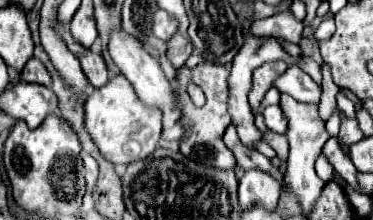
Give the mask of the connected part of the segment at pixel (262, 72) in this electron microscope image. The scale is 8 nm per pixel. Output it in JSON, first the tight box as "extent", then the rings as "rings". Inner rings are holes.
{"extent":[248,61,288,109],"rings":[[[272,61],[272,63],[264,63],[262,67],[258,67],[254,71],[252,91],[248,93],[248,101],[250,101],[250,107],[252,109],[258,109],[260,107],[260,101],[266,95],[266,91],[272,87],[272,81],[278,75],[282,75],[286,69],[288,69],[288,65],[284,61]]]}

